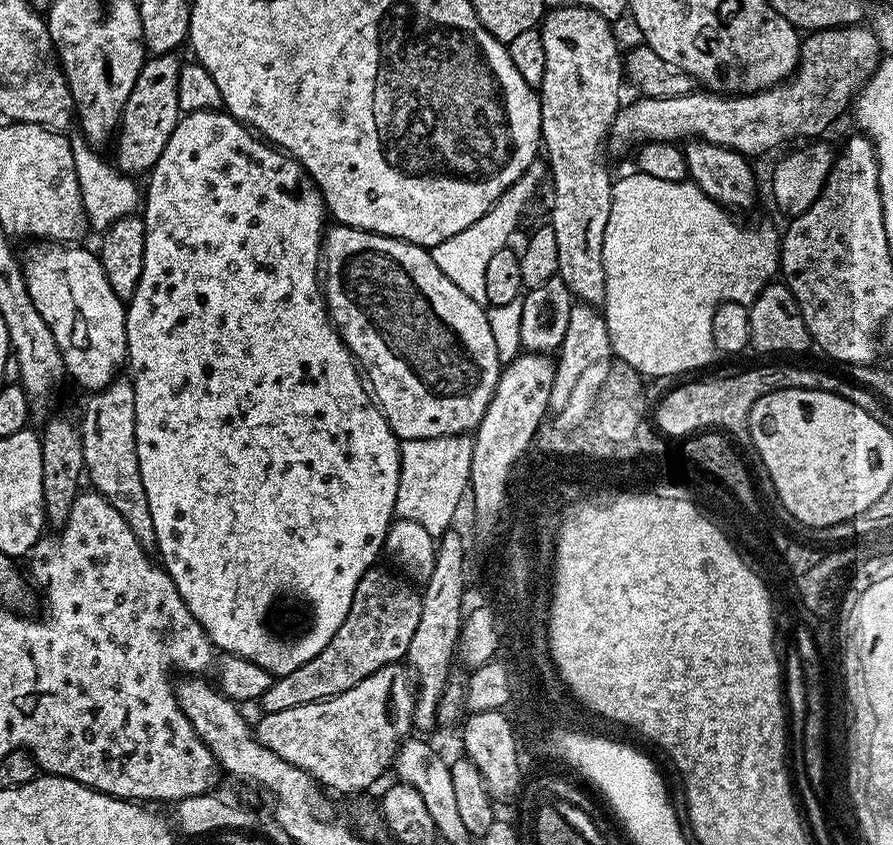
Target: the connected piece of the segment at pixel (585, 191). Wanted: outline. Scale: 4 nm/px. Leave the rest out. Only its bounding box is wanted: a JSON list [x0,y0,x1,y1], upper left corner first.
[538,6,626,306]

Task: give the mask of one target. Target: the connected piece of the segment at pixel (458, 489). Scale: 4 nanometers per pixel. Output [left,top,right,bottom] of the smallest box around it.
[395,434,474,538]

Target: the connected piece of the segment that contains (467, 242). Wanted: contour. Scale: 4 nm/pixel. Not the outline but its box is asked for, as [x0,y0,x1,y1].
[430,175,536,305]

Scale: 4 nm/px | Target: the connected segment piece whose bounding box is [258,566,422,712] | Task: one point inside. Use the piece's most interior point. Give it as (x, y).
(384, 614)

